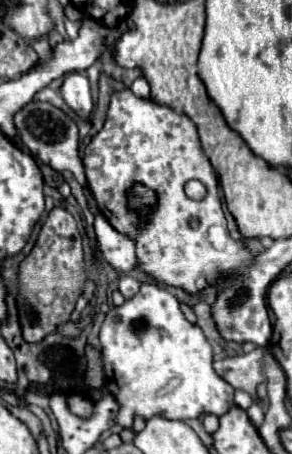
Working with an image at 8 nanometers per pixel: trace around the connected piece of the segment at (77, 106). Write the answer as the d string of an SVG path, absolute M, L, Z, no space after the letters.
M69 73L63 87L61 95L65 103L83 119L89 119L93 113L93 99L91 99L91 89L89 89L89 79L81 73Z

